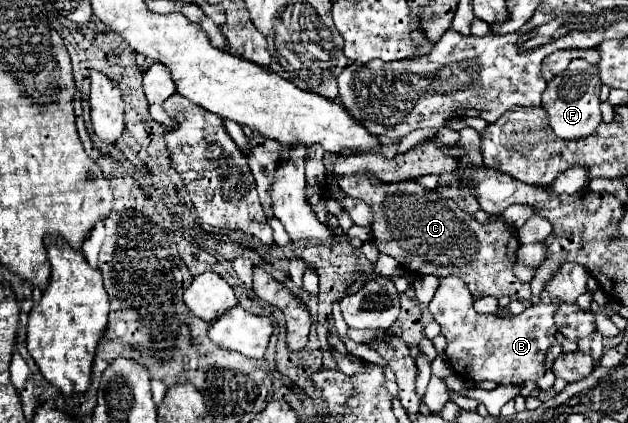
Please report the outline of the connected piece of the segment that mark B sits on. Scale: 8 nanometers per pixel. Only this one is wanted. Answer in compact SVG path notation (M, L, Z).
M565 263L559 273L547 283L543 301L525 309L521 315L479 315L473 309L473 295L461 279L449 275L441 279L429 311L435 321L441 325L441 333L447 339L445 357L455 371L455 375L473 381L493 381L499 385L517 385L525 381L539 381L545 375L545 355L547 349L555 343L557 325L553 321L557 303L575 303L579 295L587 293L587 271L577 263Z

